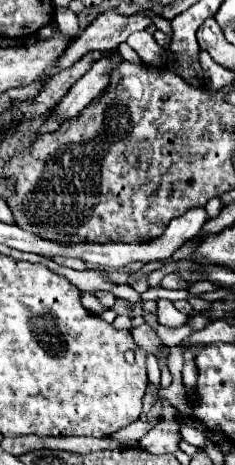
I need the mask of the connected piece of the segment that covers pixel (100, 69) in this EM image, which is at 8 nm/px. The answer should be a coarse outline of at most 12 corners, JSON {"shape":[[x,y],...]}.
{"shape":[[108,51],[72,85],[54,115],[76,117],[106,89],[122,55]]}

